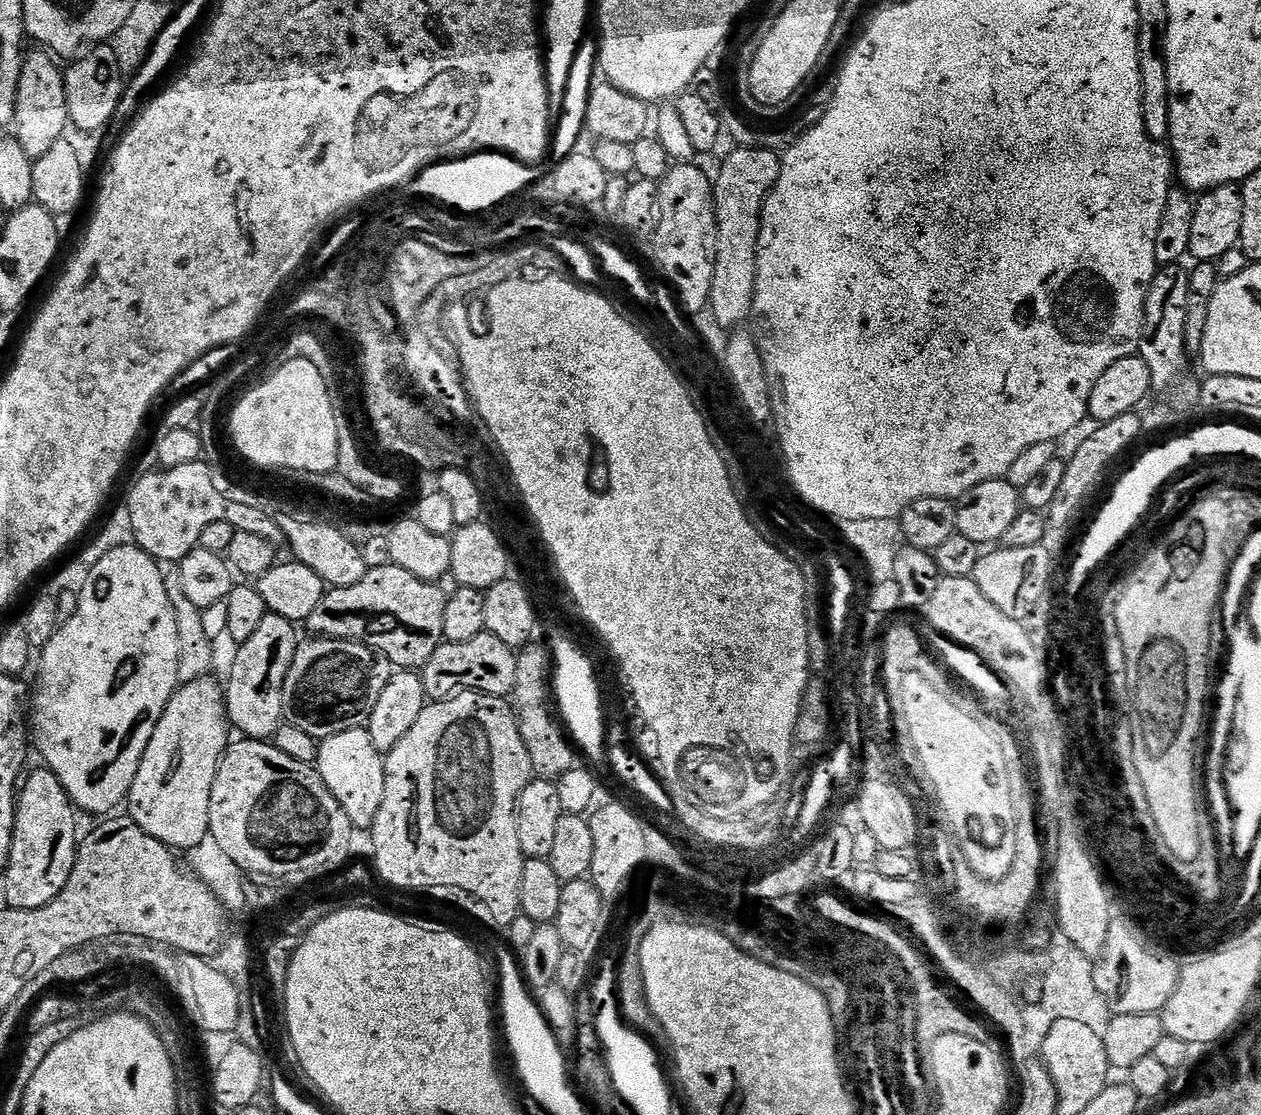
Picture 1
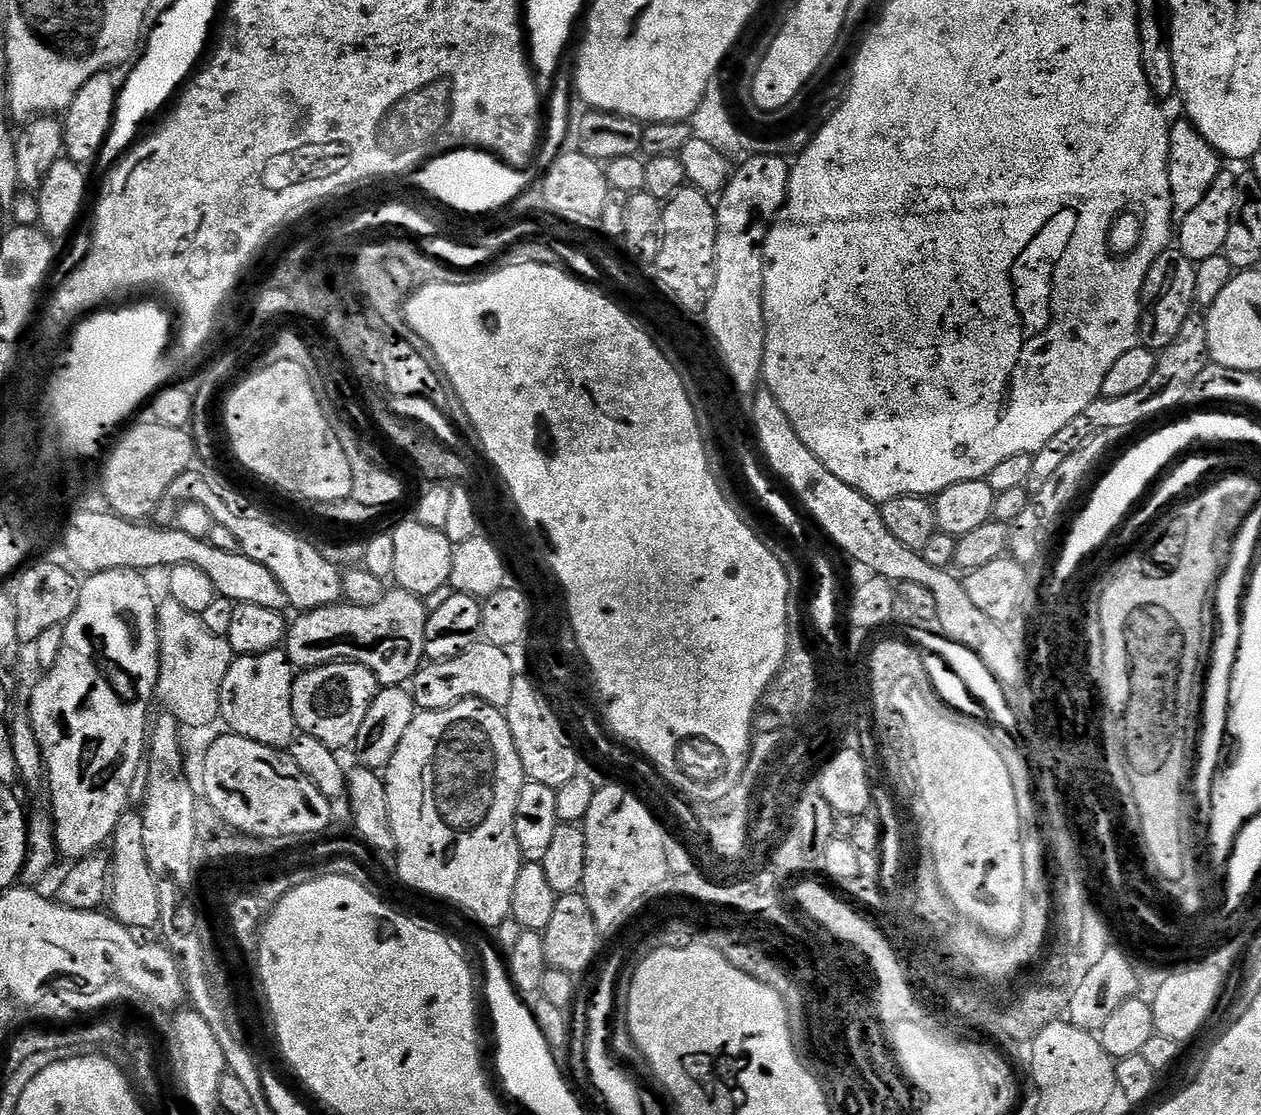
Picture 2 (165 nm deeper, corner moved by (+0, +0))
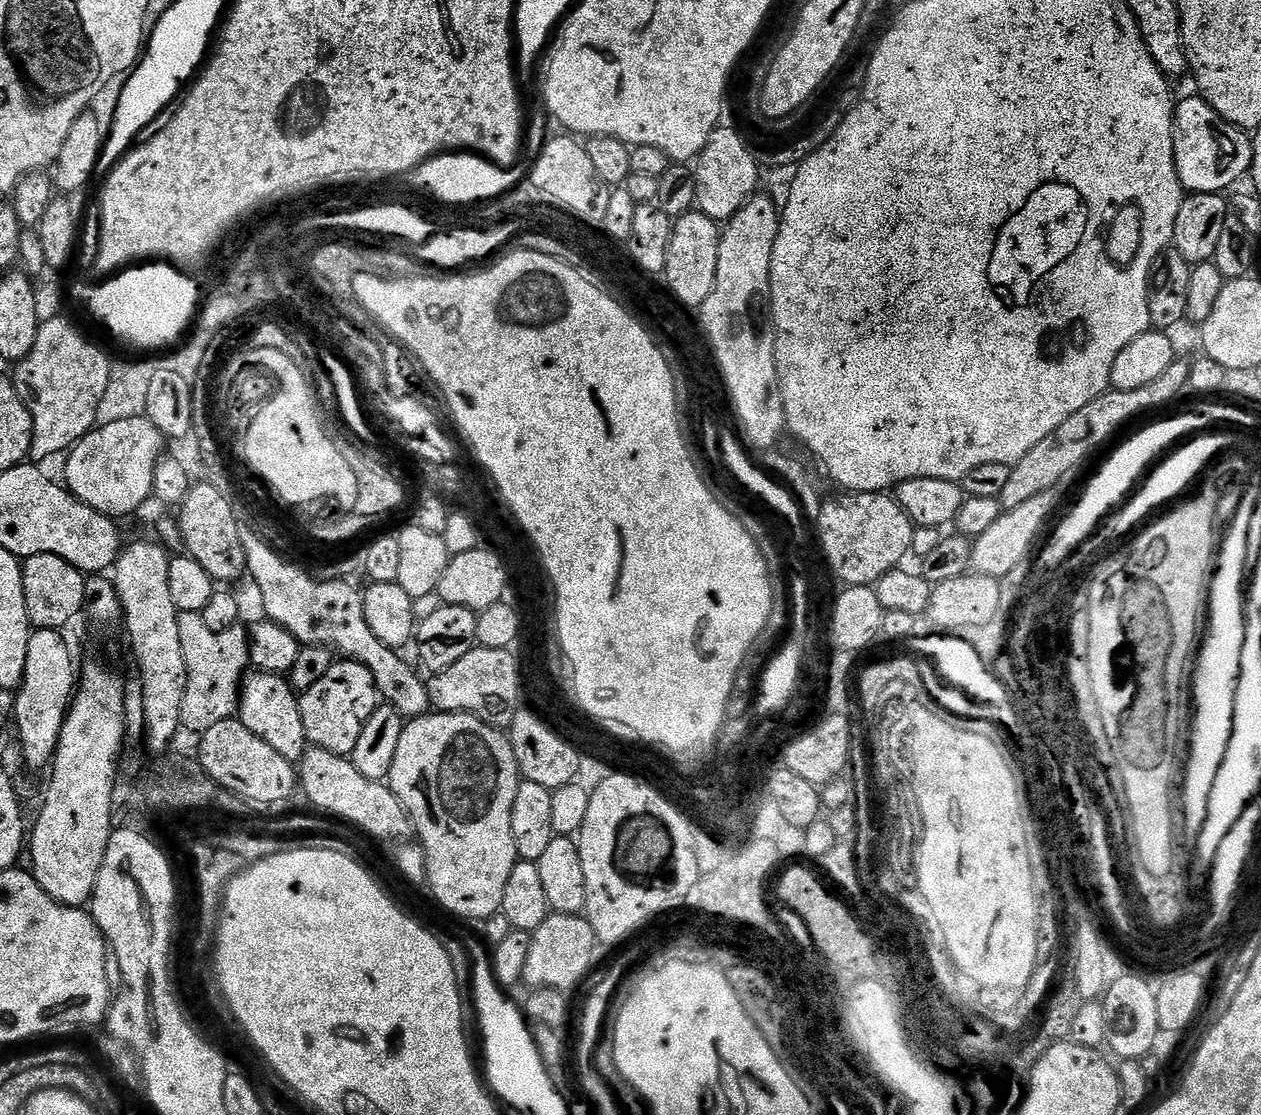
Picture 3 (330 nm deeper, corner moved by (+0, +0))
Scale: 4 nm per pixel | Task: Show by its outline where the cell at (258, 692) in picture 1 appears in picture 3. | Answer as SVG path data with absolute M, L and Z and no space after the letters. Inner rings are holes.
M249 671L240 685L238 718L244 723L246 730L250 730L250 734L258 734L258 738L262 738L266 746L274 746L274 750L278 750L282 758L299 762L310 747L306 730L302 726L298 693L284 676Z

